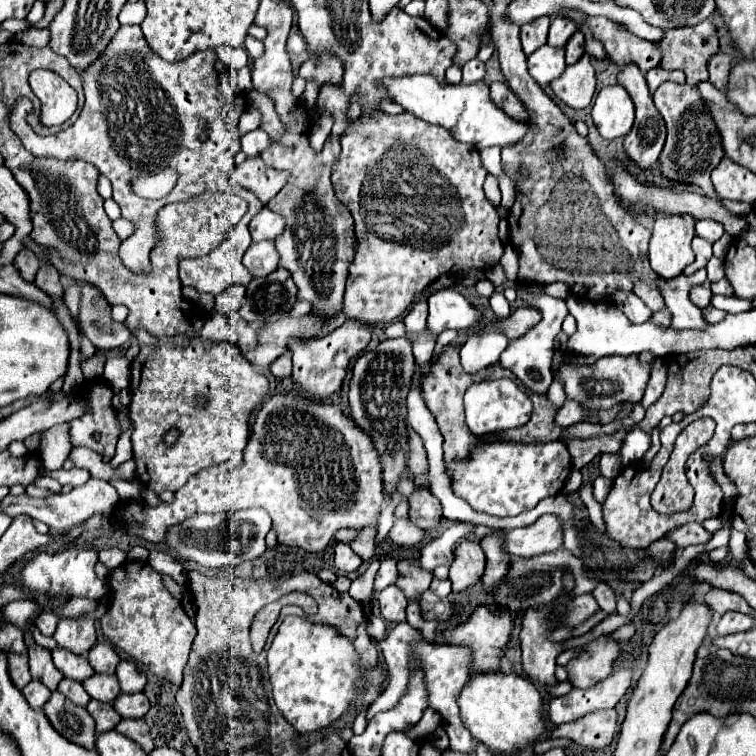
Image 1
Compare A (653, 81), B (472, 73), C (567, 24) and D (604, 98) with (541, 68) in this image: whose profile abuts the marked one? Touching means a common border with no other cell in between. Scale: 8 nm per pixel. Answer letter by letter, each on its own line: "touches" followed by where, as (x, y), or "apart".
A: apart
B: apart
C: touches (555, 46)
D: apart

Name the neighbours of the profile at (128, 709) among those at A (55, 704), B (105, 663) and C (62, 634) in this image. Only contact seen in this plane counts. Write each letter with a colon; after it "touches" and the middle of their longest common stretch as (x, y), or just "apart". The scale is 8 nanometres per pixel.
A: apart
B: apart
C: apart

